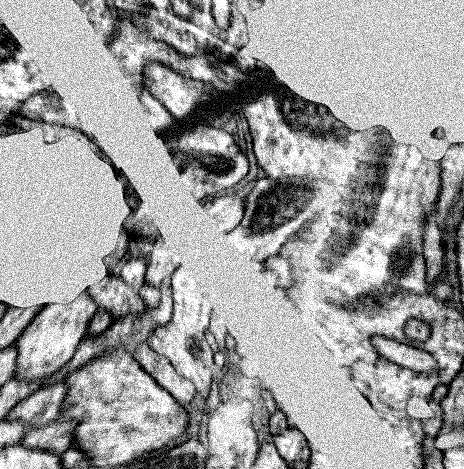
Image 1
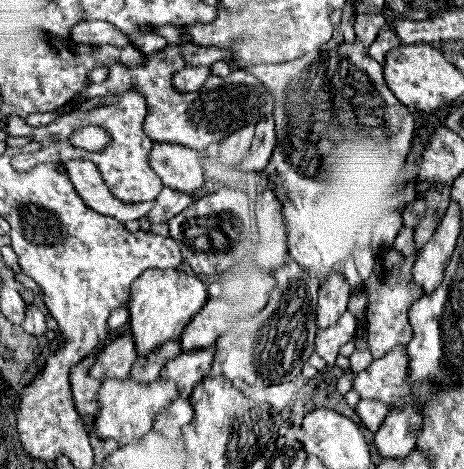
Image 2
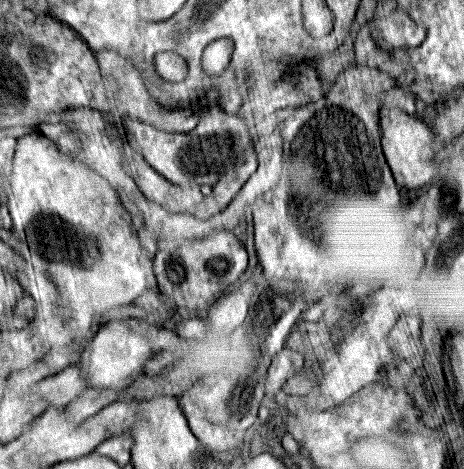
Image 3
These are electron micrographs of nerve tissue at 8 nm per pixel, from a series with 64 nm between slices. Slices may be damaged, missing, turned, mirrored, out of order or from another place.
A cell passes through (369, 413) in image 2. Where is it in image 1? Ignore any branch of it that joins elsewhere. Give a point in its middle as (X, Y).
(279, 424)

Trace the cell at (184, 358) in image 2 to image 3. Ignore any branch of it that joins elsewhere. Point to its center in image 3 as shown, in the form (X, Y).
(118, 418)

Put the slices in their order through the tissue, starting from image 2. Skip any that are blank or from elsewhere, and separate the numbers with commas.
2, 3, 1

